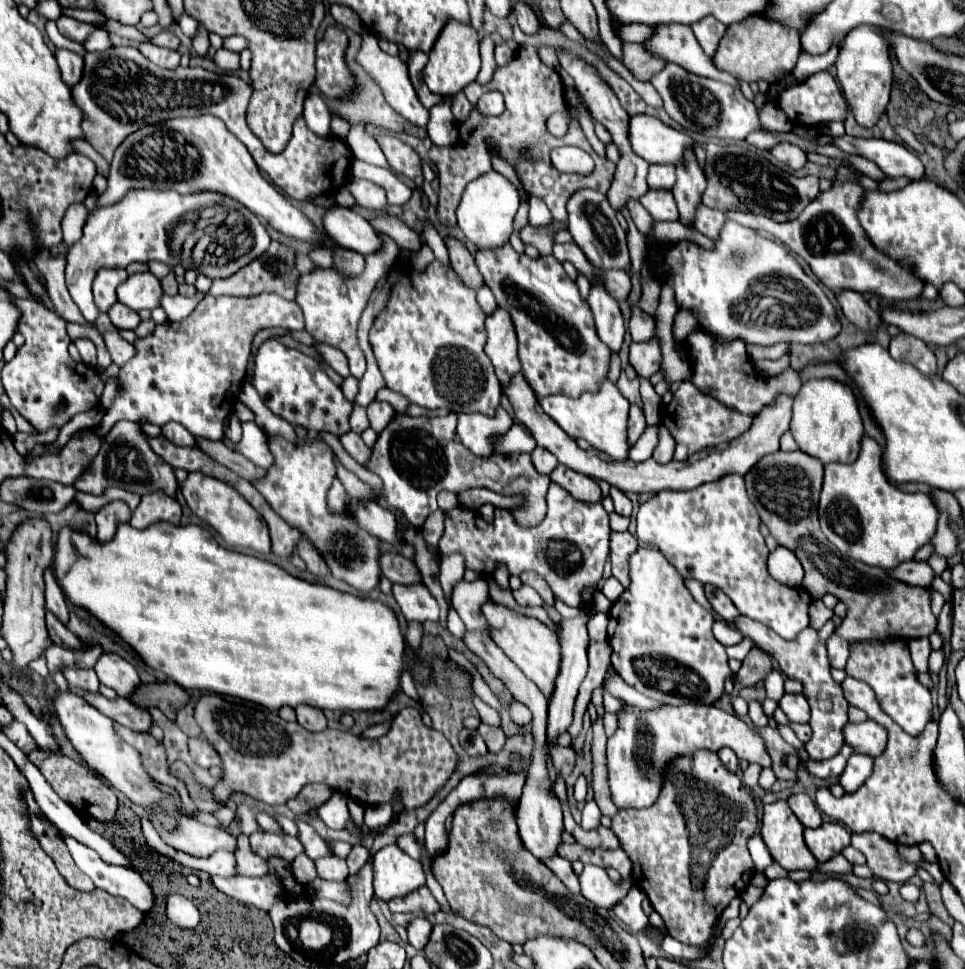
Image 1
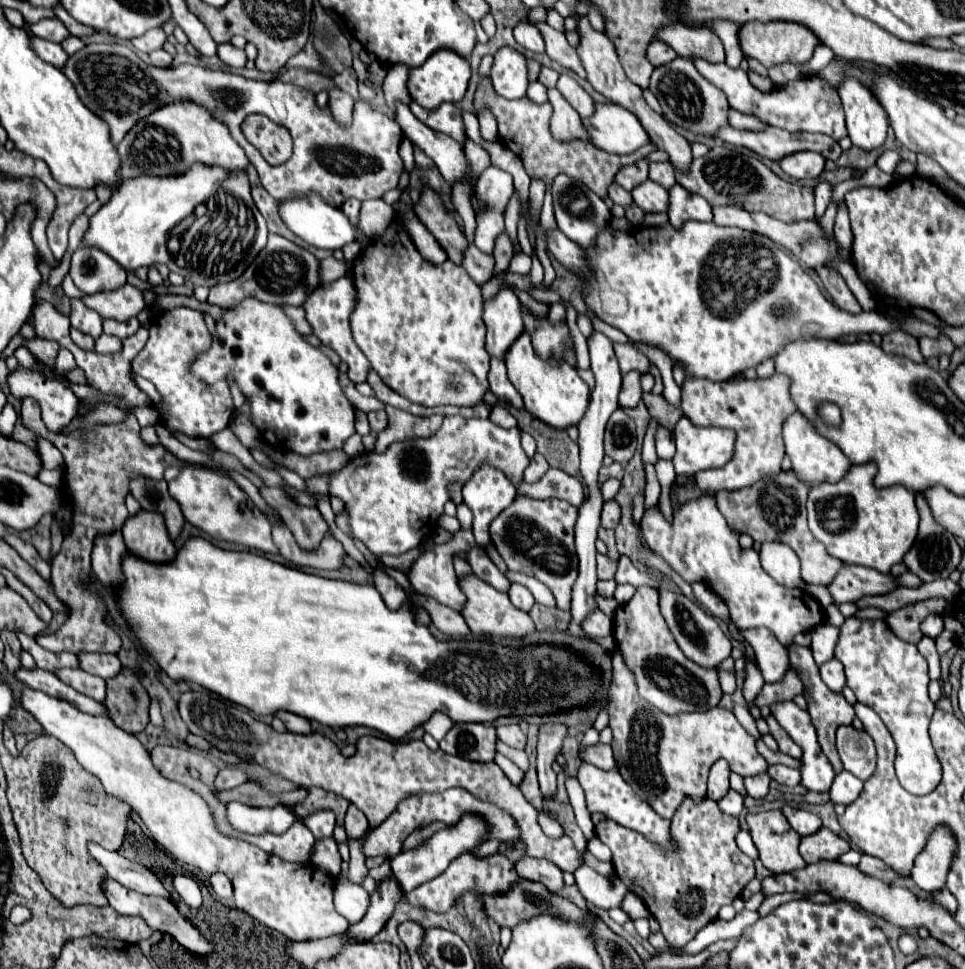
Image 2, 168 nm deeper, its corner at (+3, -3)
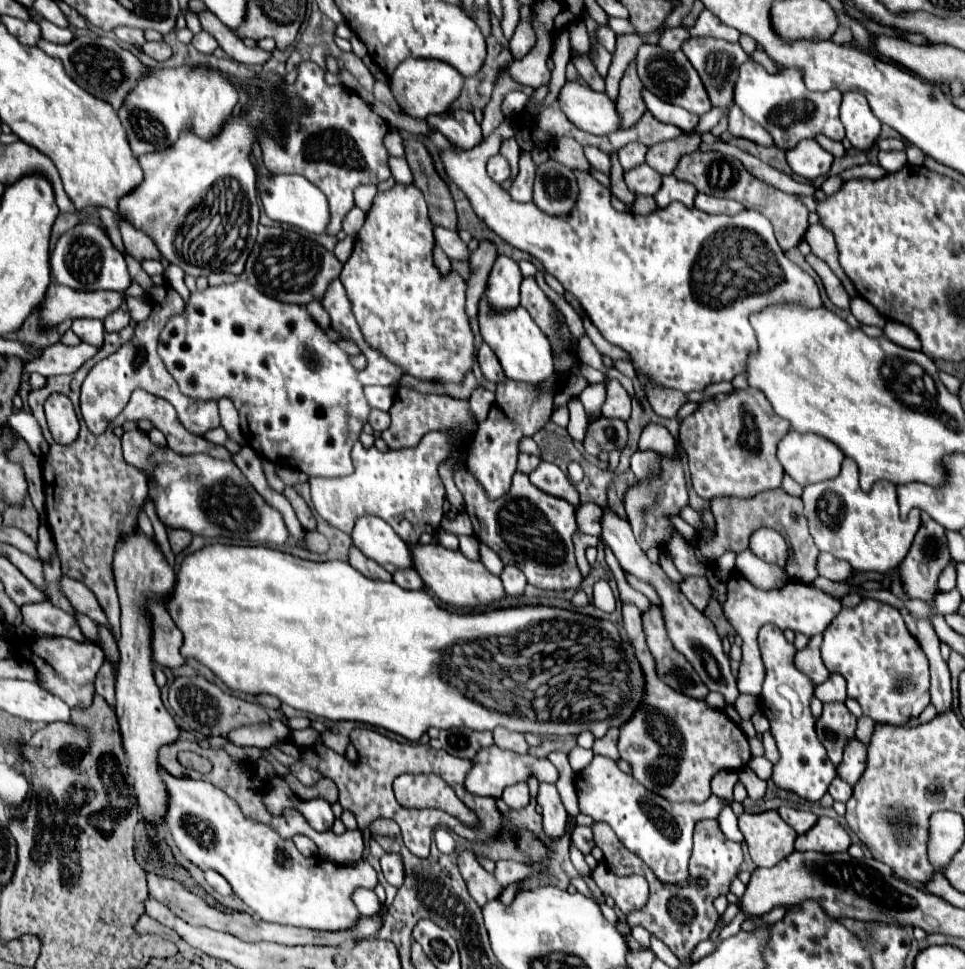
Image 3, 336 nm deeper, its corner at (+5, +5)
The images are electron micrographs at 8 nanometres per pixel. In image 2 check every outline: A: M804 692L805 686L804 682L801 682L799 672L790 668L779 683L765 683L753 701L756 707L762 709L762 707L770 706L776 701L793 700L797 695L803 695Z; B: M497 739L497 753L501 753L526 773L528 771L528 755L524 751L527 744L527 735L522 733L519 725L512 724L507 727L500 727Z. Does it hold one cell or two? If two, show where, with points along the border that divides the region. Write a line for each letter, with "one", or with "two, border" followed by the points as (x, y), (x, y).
A: one
B: two, border (497, 740), (499, 739), (517, 750), (523, 750)

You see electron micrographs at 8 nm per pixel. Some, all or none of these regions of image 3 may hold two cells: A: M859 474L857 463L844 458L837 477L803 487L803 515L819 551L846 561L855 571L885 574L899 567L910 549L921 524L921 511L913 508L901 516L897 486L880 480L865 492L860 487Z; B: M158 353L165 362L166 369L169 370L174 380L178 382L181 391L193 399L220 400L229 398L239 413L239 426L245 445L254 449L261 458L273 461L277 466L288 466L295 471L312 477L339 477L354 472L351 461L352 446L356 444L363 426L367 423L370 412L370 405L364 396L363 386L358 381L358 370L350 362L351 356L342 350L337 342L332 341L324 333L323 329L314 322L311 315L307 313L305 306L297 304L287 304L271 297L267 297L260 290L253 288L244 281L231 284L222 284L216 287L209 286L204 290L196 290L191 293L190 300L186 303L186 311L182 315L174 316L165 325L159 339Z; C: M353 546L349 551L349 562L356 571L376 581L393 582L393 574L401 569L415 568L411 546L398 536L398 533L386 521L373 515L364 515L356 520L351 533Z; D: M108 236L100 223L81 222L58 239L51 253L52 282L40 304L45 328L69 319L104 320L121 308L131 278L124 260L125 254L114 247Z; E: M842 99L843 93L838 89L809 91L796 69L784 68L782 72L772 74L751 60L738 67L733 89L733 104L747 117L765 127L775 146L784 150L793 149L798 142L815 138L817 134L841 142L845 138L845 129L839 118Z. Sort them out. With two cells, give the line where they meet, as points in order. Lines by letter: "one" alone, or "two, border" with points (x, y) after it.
A: one
B: one
C: two, border (353, 546), (357, 546), (369, 558), (393, 573)
D: two, border (52, 281), (54, 280), (78, 290), (110, 289), (123, 292)
E: one

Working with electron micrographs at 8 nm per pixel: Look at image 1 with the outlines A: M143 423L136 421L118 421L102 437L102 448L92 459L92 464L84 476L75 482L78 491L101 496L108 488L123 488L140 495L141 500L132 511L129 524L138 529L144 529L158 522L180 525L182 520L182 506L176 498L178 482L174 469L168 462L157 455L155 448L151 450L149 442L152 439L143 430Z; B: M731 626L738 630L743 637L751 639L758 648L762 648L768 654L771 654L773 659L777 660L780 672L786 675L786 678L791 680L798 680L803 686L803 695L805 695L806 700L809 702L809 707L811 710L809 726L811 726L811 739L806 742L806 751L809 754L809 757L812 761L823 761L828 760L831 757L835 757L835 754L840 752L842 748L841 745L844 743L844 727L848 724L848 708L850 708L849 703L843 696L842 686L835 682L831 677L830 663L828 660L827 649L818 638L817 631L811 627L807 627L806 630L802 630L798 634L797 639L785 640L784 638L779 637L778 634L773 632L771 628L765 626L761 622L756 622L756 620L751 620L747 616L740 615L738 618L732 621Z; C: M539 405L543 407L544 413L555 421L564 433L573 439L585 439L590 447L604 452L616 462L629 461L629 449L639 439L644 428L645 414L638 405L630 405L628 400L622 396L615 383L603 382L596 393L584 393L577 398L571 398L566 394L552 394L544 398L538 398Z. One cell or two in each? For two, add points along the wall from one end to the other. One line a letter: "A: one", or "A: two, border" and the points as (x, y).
A: two, border (140, 496), (154, 489), (162, 489), (168, 495), (175, 497)
B: one
C: two, border (630, 405), (627, 427), (627, 440), (630, 445)

